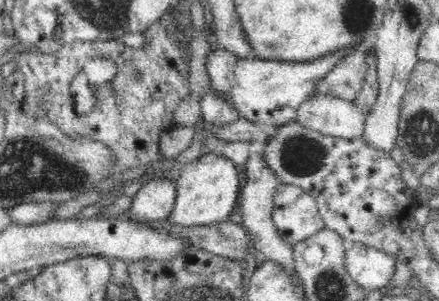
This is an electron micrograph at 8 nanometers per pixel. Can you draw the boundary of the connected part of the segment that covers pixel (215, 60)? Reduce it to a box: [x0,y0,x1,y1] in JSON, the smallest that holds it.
[205,45,355,127]

